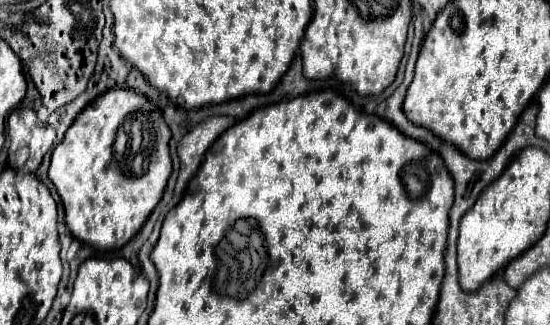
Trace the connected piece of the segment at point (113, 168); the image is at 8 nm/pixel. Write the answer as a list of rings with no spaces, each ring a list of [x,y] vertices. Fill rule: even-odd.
[[[118,88],[100,94],[94,102],[90,102],[90,106],[86,106],[86,110],[82,110],[82,114],[78,114],[70,130],[66,130],[64,140],[52,152],[48,170],[48,176],[62,198],[66,228],[80,242],[102,250],[122,248],[132,236],[136,236],[136,232],[160,202],[172,172],[172,162],[168,156],[170,130],[162,122],[162,116],[158,118],[158,134],[136,134],[128,138],[128,152],[116,152],[112,142],[112,138],[116,140],[116,132],[110,132],[108,122],[110,92],[112,106],[116,100],[116,110],[120,112],[122,120],[126,120],[124,112],[134,114],[150,110],[150,100],[130,88]]]

